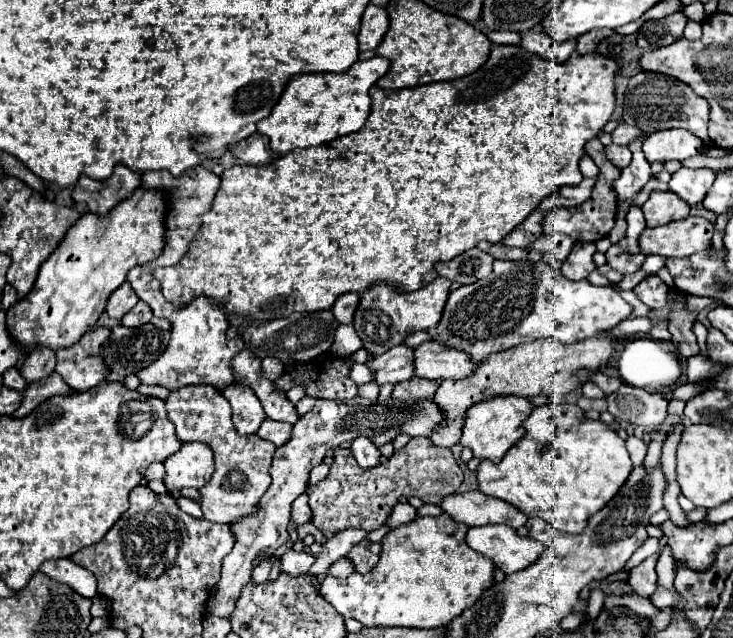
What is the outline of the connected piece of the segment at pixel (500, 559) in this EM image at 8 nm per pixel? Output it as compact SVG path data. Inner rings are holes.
M508 525L470 527L466 535L468 547L486 555L504 573L514 573L538 559L542 545L528 537L520 537Z

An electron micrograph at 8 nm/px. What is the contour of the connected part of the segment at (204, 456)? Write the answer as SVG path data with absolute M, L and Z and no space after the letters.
M182 443L182 447L164 461L168 491L194 487L200 489L214 473L214 451L206 443Z

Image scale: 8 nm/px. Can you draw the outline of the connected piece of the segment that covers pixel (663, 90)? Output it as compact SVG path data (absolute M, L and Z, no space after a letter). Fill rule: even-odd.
M642 71L630 79L624 97L624 123L642 129L648 135L660 129L682 127L698 135L702 141L710 143L710 137L706 133L708 121L710 121L710 103L704 97L698 97L686 83L648 71Z

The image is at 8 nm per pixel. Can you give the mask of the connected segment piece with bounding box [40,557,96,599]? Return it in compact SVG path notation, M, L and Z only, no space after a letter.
M68 557L46 561L46 565L42 565L40 571L46 573L48 577L60 581L60 583L70 585L82 597L92 599L96 595L96 577L94 577L94 573L86 571L86 567L82 567L82 565L74 565L74 561L68 561Z

